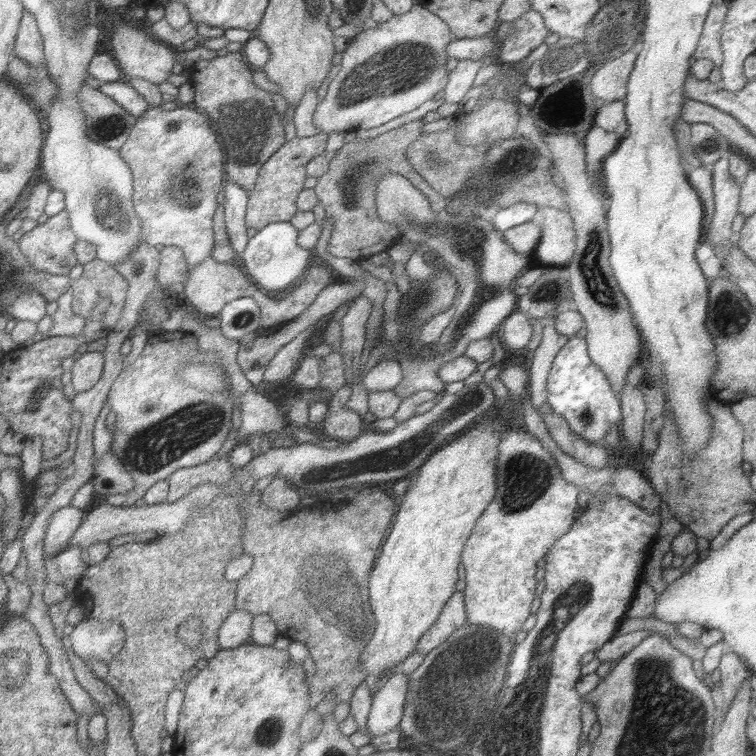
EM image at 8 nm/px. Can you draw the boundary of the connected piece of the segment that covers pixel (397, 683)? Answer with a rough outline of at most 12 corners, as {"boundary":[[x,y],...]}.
{"boundary":[[393,672],[373,692],[369,736],[401,724],[409,676]]}

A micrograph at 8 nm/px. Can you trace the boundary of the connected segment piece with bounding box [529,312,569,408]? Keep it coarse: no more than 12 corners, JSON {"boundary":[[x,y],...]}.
{"boundary":[[545,318],[543,338],[529,366],[531,404],[547,402],[547,376],[569,336]]}

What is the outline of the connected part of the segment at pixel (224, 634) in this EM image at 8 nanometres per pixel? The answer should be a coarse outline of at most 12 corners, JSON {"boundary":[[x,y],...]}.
{"boundary":[[231,612],[219,628],[219,648],[251,642],[253,616]]}

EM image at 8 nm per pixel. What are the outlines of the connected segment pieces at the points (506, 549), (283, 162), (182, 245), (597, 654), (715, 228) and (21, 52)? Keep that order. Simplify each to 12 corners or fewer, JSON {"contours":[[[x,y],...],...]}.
{"contours":[[[523,430],[461,552],[469,626],[513,636],[579,488]],[[327,134],[285,142],[257,172],[245,230],[289,222]],[[193,106],[149,108],[117,152],[143,244],[211,258],[225,156]],[[637,630],[613,636],[599,650],[587,652],[581,666],[599,658],[601,662],[617,662],[651,630]],[[729,158],[711,166],[715,214],[709,242],[723,248],[737,240],[731,222],[739,214],[741,184]],[[23,12],[17,28],[15,56],[39,66],[43,40],[35,16]]]}

